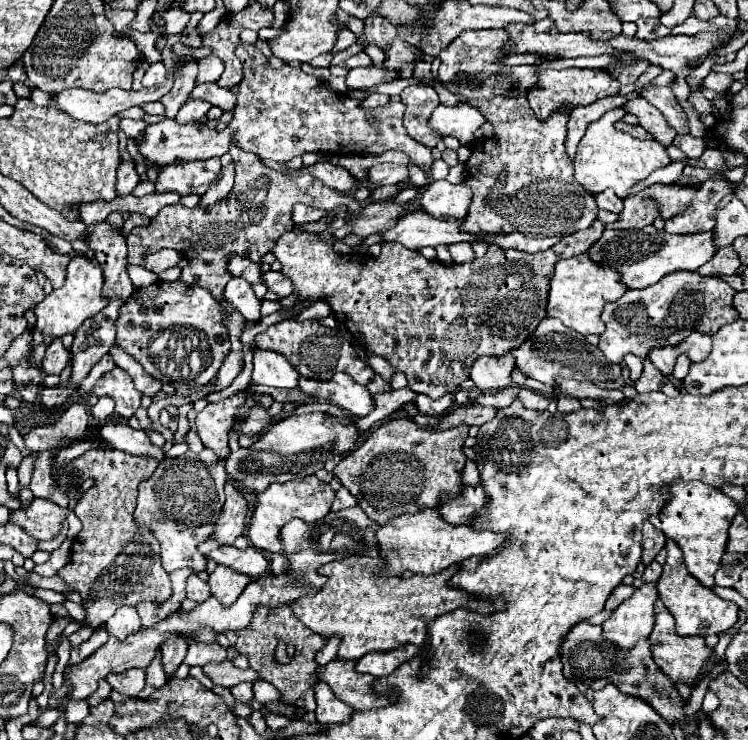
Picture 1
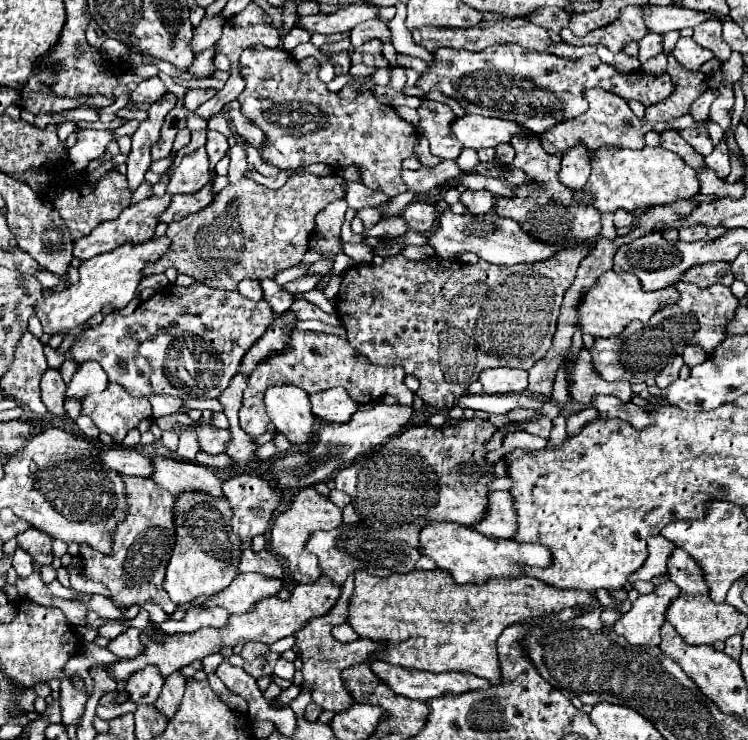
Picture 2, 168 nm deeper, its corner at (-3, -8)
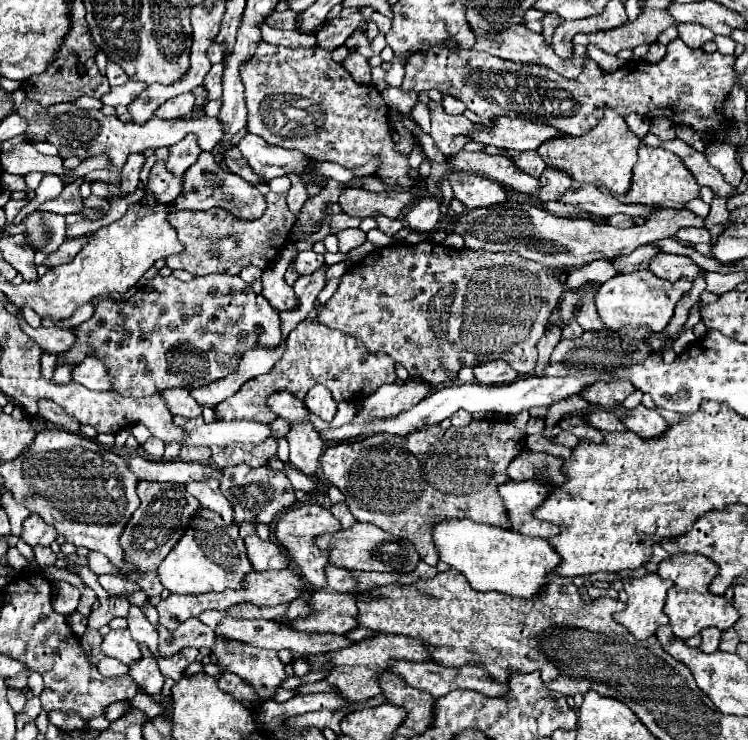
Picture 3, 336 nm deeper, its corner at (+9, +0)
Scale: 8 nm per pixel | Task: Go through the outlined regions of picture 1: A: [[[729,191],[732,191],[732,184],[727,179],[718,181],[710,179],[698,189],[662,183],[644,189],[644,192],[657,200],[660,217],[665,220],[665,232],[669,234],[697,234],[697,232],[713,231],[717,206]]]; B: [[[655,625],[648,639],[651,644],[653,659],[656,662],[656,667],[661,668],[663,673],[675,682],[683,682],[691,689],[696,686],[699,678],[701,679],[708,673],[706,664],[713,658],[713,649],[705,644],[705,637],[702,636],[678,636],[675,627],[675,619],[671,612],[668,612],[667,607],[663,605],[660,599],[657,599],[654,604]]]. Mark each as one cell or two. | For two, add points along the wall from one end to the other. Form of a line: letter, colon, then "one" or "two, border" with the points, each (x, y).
A: two, border (697, 189), (688, 206), (665, 221)
B: one

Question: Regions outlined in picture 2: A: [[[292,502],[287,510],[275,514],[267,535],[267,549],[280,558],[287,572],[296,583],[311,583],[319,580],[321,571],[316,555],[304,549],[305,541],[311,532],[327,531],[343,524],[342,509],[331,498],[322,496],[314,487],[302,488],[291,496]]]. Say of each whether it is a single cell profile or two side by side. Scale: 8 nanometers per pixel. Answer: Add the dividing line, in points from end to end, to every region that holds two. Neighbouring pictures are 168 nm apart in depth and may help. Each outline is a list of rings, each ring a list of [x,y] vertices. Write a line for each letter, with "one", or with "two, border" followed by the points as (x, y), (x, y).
A: one

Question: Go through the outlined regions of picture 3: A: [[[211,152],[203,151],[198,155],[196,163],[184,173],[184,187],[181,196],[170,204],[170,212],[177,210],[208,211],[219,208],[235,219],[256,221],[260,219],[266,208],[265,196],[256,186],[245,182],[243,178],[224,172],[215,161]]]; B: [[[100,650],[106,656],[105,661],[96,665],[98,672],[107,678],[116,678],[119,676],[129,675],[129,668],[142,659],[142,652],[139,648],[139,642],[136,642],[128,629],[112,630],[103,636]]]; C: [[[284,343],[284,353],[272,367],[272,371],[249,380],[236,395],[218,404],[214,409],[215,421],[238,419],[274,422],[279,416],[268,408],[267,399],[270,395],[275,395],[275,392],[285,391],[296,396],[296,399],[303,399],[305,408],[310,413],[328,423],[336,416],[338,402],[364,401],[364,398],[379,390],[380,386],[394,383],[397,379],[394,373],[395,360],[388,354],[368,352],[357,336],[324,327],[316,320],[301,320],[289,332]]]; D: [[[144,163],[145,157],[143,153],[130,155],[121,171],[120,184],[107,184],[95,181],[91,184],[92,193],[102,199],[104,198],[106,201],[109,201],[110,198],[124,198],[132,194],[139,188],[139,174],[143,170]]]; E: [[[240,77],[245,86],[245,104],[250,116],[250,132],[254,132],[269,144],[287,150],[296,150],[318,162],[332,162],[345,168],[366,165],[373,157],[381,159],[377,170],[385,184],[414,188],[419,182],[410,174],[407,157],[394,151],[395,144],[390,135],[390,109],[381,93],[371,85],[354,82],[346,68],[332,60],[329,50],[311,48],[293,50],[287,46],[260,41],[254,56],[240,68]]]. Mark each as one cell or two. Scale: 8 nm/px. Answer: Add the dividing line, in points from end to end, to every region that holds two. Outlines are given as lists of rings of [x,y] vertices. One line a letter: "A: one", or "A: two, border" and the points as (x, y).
A: one
B: two, border (106, 657), (108, 655), (114, 657), (129, 667)
C: two, border (303, 399), (313, 386), (320, 383), (336, 403)
D: one
E: one

